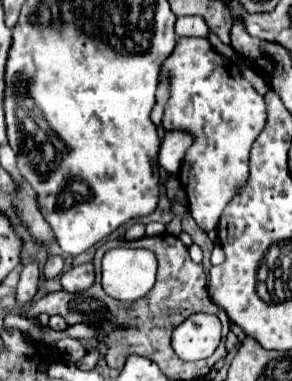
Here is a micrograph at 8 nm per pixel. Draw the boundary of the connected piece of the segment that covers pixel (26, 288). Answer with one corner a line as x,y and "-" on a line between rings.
29,263
29,265
23,267
21,279
19,279
19,285
17,285
17,305
19,307
31,303
31,299
37,293
37,287
39,287
39,277
41,277
41,271
35,263

